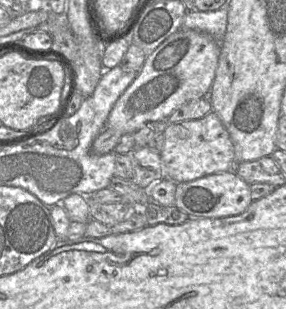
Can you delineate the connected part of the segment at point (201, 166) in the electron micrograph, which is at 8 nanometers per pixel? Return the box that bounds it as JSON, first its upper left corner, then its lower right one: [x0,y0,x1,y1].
[160,110,236,183]

